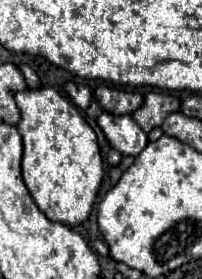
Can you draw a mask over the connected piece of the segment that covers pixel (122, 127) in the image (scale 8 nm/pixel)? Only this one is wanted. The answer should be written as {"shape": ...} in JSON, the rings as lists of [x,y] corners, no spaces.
{"shape":[[[102,112],[98,116],[98,126],[102,128],[110,146],[122,156],[138,156],[148,144],[146,132],[130,116],[114,116]]]}

